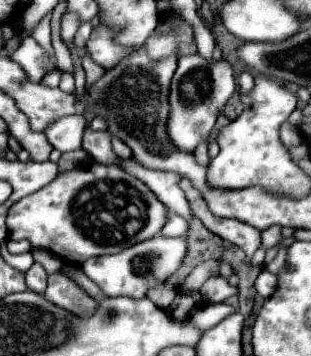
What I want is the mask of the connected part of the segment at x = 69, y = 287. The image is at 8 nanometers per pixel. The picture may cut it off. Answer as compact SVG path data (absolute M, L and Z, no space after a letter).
M64 273L48 275L48 287L46 287L44 295L54 305L68 309L70 313L76 313L80 317L90 317L98 307L96 299L92 299L84 289L80 289Z

